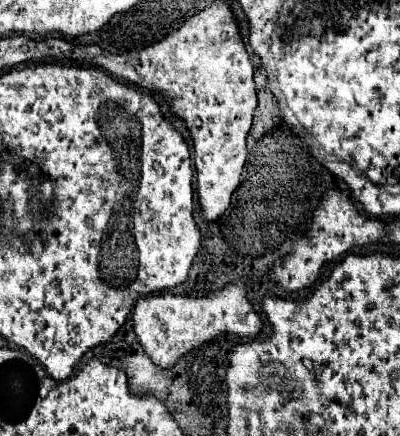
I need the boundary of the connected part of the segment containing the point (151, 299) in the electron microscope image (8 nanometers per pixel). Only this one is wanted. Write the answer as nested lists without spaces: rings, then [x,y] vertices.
[[[237,280],[235,284],[225,286],[209,298],[189,298],[189,296],[147,296],[141,298],[133,314],[135,334],[157,366],[171,368],[179,356],[217,338],[219,334],[235,334],[239,338],[255,338],[261,332],[261,318],[255,314],[253,306],[245,296],[245,282]]]

